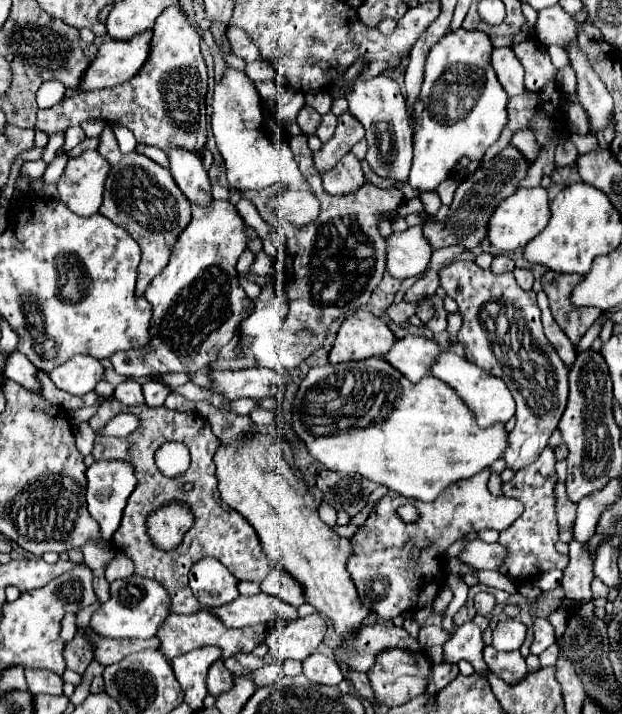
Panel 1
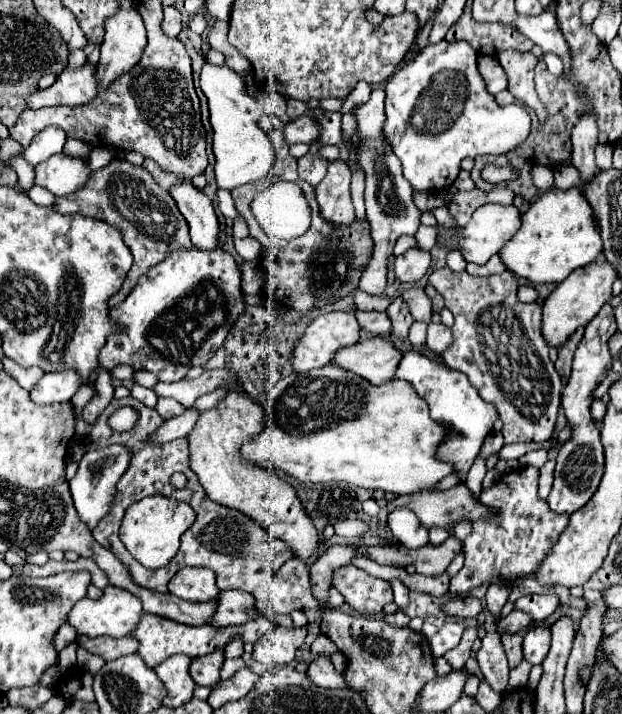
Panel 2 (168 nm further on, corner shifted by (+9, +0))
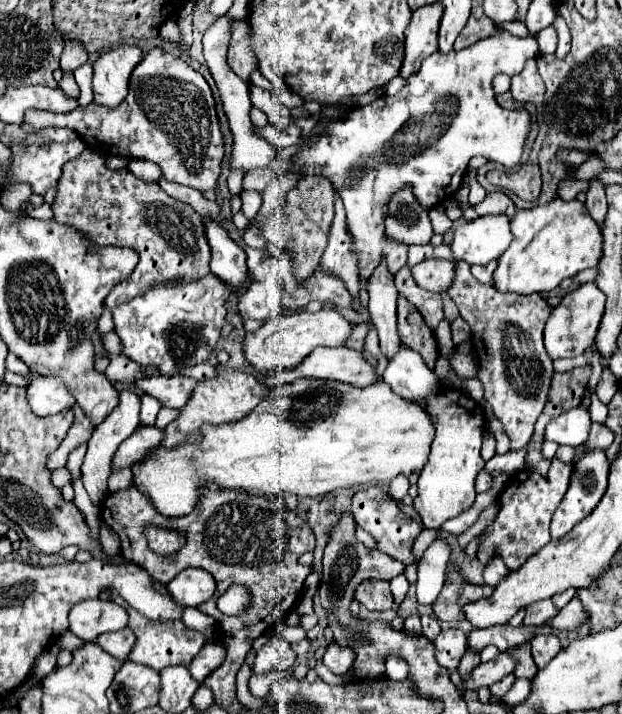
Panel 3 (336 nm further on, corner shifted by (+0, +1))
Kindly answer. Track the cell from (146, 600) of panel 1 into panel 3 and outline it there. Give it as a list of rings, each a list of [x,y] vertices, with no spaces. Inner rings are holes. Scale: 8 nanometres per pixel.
[[[83,600],[69,612],[69,630],[85,640],[93,642],[99,634],[115,632],[127,626],[127,610],[111,600]]]

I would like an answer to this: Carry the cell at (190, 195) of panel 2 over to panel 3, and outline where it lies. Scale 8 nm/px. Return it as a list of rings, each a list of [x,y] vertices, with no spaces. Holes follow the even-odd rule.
[[[205,218],[205,232],[211,246],[211,274],[217,274],[233,292],[239,292],[249,278],[245,252],[229,238],[223,224]]]

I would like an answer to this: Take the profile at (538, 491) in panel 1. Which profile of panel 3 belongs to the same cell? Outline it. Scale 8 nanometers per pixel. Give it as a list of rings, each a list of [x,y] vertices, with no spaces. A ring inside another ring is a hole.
[[[556,458],[551,461],[547,476],[541,476],[533,470],[519,470],[511,476],[509,484],[499,496],[499,514],[495,522],[487,528],[489,536],[483,538],[481,548],[477,552],[477,558],[481,560],[481,564],[487,564],[497,550],[505,566],[509,570],[517,570],[519,566],[525,564],[529,556],[539,552],[551,540],[551,534],[549,534],[551,516],[565,496],[574,464],[574,462],[561,462]]]

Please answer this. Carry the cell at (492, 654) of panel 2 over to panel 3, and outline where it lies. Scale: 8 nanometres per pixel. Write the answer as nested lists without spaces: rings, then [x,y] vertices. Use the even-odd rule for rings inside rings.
[[[509,674],[507,678],[503,678],[503,680],[499,680],[497,684],[493,684],[489,690],[491,690],[491,694],[493,696],[497,696],[497,698],[503,698],[505,694],[507,694],[507,690],[511,688],[511,684],[515,682],[515,676],[513,674]]]

